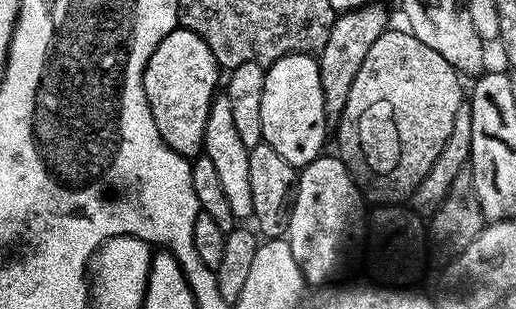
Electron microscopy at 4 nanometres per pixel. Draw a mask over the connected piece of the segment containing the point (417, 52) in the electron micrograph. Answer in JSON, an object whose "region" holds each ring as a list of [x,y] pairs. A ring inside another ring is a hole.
{"region":[[[387,29],[383,35],[376,37],[376,45],[368,49],[368,57],[364,57],[364,65],[360,65],[360,73],[356,73],[356,81],[352,81],[352,90],[348,93],[348,105],[344,105],[344,113],[336,124],[338,130],[337,154],[340,156],[351,175],[367,192],[375,191],[382,199],[405,200],[424,181],[424,173],[432,169],[436,157],[440,157],[440,149],[444,149],[444,141],[452,137],[452,121],[456,121],[456,109],[464,102],[463,80],[459,72],[454,70],[436,49],[428,49],[418,38],[410,34],[409,30],[394,31]],[[380,109],[382,115],[386,115],[388,121],[392,121],[392,131],[398,141],[398,153],[396,163],[388,171],[378,171],[370,165],[366,157],[366,145],[362,139],[362,119],[368,111]]]}

